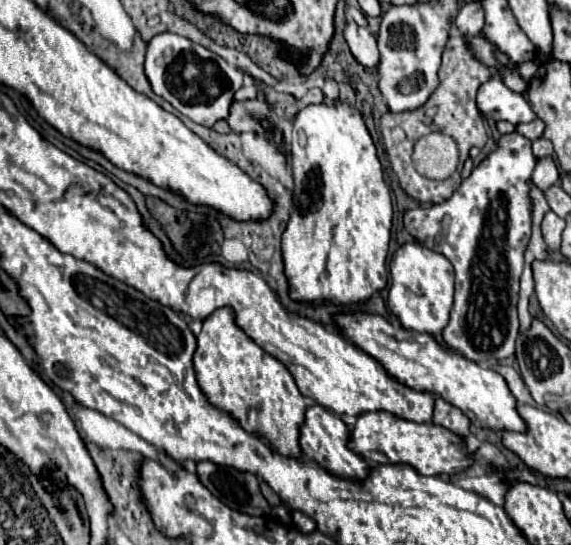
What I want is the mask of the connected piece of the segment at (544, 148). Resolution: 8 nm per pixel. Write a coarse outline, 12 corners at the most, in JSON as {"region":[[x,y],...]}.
{"region":[[538,138],[532,142],[534,156],[554,156],[552,142],[546,138]]}

